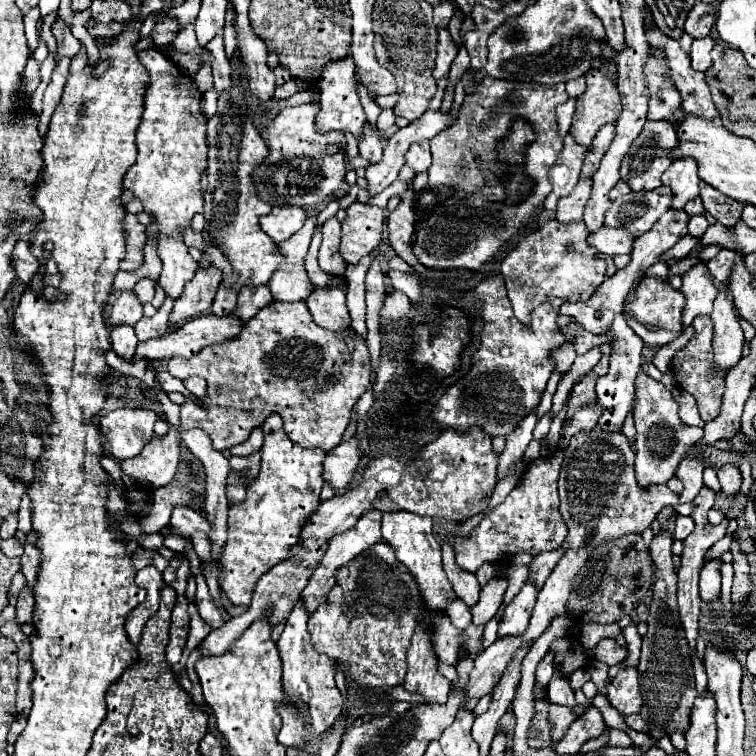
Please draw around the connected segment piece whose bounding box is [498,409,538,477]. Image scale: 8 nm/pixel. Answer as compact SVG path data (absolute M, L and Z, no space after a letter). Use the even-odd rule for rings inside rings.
M536 409L530 411L530 415L526 415L526 419L522 419L522 423L518 423L518 427L506 437L506 449L500 455L500 467L498 467L498 477L504 477L512 465L516 461L522 459L524 449L528 447L528 443L532 441L532 429L536 425L538 417L536 417Z

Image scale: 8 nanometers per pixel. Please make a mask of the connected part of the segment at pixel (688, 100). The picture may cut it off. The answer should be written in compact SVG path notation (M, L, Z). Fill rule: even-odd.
M644 23L644 29L646 29L646 37L650 45L666 51L666 59L672 69L670 77L682 95L682 109L688 115L698 115L702 119L716 119L718 109L712 103L710 87L706 85L704 73L694 71L690 67L688 53L682 51L678 41L666 37L654 23Z

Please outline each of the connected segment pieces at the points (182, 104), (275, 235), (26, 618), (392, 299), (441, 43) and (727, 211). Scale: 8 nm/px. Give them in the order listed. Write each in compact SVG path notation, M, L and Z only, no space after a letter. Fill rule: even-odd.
M146 49L138 53L150 73L146 91L146 109L136 131L138 161L124 177L124 189L130 189L144 203L144 211L154 219L148 225L148 239L158 239L158 255L162 259L162 275L158 285L172 301L182 295L184 285L194 277L198 263L190 257L182 243L182 229L190 225L196 213L204 213L204 197L200 177L206 169L206 117L200 109L202 91L194 79L184 75L162 51Z
M272 207L270 215L260 219L260 227L276 243L290 239L306 221L306 213L300 207Z
M24 587L18 595L18 603L16 603L16 619L18 623L32 623L32 611L34 611L34 589L32 587Z
M392 291L386 295L384 307L380 311L380 323L386 325L390 321L398 321L402 319L406 313L410 311L410 301L406 295L402 295L400 291Z
M440 27L440 31L438 31L438 57L436 57L436 69L434 69L436 79L440 79L448 73L450 63L454 61L456 53L458 53L458 45L452 39L450 31L446 27Z
M700 183L700 197L704 201L706 213L710 213L718 223L732 229L736 225L736 221L740 221L742 207L744 207L742 203L722 195L714 187L710 187L708 183Z

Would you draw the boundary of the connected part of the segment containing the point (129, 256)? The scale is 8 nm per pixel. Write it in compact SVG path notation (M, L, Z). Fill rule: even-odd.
M126 215L126 257L120 263L122 271L132 271L142 265L142 249L146 245L146 227L136 215Z

